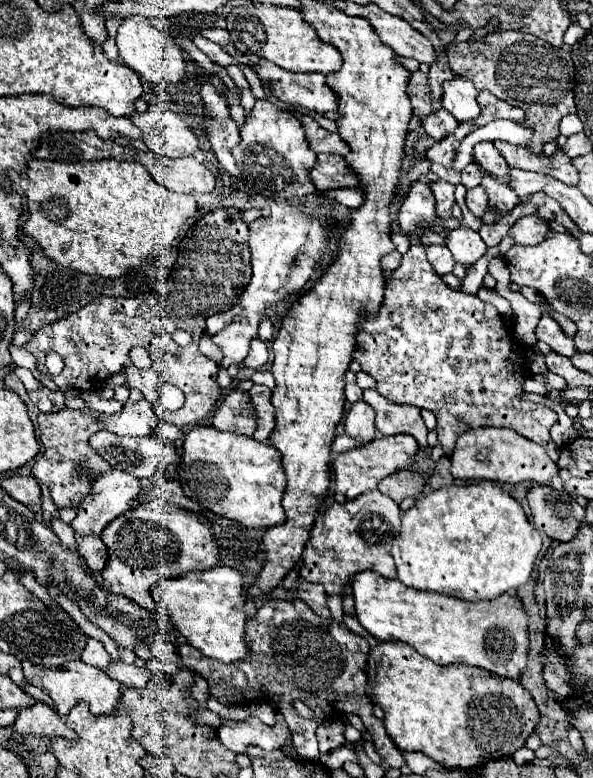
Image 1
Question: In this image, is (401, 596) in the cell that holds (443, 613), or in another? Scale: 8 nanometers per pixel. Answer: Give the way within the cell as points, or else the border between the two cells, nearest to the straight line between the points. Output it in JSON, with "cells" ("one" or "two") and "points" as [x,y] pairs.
{"cells":"one","points":[[420,604]]}

